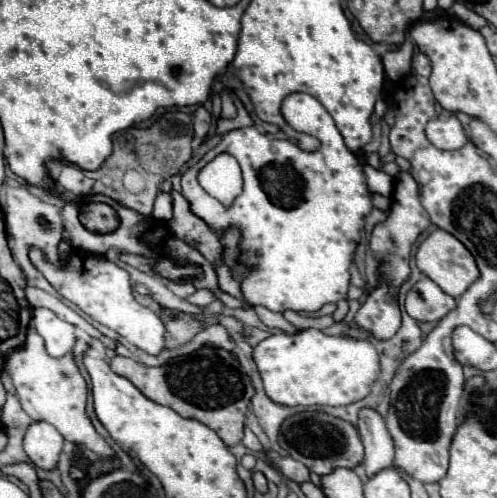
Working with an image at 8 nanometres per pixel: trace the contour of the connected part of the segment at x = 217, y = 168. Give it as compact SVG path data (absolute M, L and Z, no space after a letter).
M219 154L217 158L213 158L201 172L199 172L199 182L201 186L213 196L217 198L221 204L231 206L235 197L242 192L243 178L240 166L233 156L230 154Z

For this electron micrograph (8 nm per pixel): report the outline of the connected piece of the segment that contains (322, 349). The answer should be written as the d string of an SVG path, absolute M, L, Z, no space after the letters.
M301 330L297 334L273 334L259 342L253 360L261 372L267 396L287 406L345 406L369 394L379 374L379 356L371 342L347 336L325 336L319 330Z

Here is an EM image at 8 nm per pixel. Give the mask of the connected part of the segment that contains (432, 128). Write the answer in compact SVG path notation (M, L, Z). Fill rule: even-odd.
M455 116L449 118L433 118L427 124L427 138L439 150L457 150L467 142L467 136Z

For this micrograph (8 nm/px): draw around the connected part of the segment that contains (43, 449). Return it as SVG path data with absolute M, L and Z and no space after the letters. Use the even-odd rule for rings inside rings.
M33 422L23 438L23 448L27 456L39 468L55 468L57 458L63 448L63 436L49 422Z

